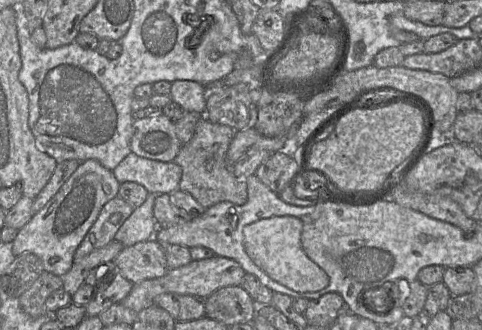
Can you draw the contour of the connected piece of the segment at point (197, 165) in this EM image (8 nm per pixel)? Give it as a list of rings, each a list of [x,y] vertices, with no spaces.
[[[202,115],[193,138],[182,145],[180,152],[173,160],[182,168],[179,190],[191,194],[205,208],[222,201],[236,205],[243,205],[247,202],[247,178],[236,178],[233,174],[233,166],[227,158],[227,151],[235,134],[234,128],[213,123]]]

